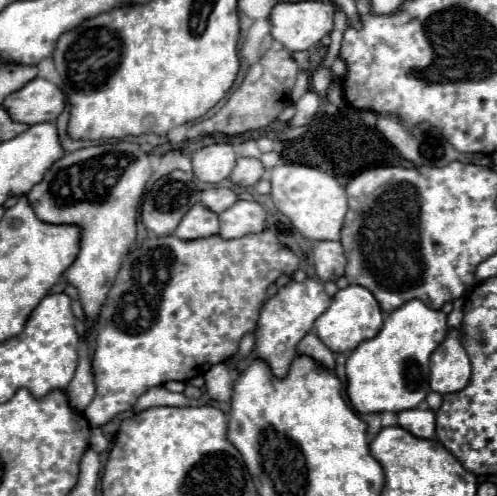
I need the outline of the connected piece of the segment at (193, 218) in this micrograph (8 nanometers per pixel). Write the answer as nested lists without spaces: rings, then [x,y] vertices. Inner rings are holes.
[[[196,203],[184,215],[184,219],[176,227],[174,235],[180,237],[180,239],[198,239],[198,237],[216,235],[218,229],[220,229],[218,215],[214,211],[210,211],[210,209],[206,209],[202,203]]]

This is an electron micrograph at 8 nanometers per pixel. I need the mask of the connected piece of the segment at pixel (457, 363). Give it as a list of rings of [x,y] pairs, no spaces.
[[[456,329],[448,331],[446,341],[432,353],[430,387],[440,395],[458,393],[470,381],[470,359],[460,343],[460,333]]]

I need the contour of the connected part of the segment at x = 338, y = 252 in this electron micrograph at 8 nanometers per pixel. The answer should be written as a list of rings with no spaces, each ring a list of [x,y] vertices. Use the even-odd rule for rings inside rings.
[[[316,241],[314,243],[314,267],[318,277],[326,281],[336,281],[344,275],[346,257],[340,241]]]

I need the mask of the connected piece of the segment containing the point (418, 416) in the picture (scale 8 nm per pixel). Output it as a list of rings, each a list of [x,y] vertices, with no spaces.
[[[408,409],[398,413],[398,425],[416,437],[432,439],[436,433],[436,415],[430,409]]]

